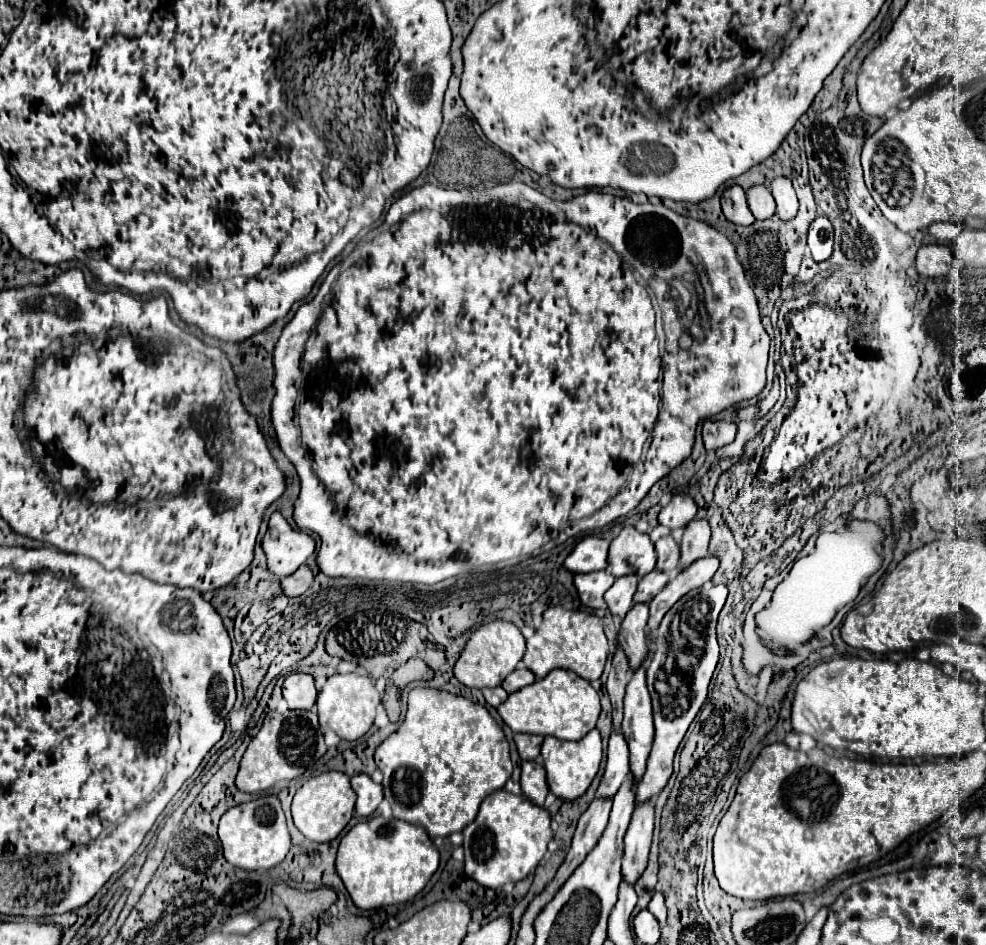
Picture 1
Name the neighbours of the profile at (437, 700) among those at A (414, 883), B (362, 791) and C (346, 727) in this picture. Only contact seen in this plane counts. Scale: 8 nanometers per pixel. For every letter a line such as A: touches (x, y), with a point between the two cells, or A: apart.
A: touches (415, 825)
B: touches (382, 792)
C: apart

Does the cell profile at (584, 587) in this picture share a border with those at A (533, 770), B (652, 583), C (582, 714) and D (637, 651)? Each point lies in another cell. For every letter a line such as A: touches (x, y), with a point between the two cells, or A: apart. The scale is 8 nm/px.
A: apart
B: apart
C: apart
D: apart

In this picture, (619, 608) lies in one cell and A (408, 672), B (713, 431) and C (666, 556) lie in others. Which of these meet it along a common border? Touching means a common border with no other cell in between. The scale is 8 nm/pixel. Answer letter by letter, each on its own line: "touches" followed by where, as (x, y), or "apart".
A: apart
B: apart
C: apart

